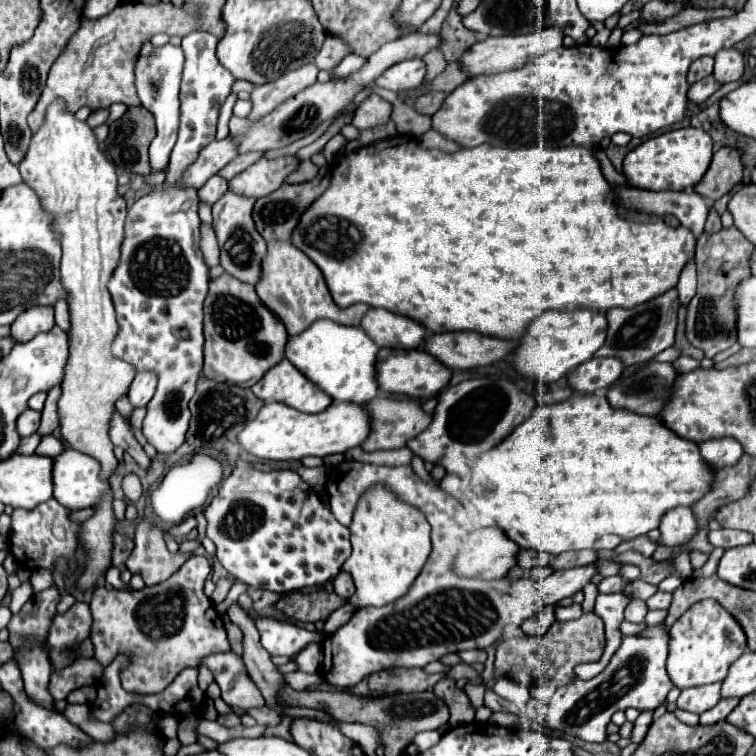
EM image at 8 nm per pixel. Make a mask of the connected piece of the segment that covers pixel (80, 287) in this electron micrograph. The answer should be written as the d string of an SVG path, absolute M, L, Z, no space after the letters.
M56 98L44 116L44 124L34 132L24 158L18 162L22 180L38 190L42 204L56 216L54 228L62 234L62 284L70 292L70 356L62 382L60 430L62 440L102 464L102 474L110 478L118 460L108 436L110 410L114 402L128 392L134 380L134 368L128 362L112 358L110 344L118 332L116 312L106 282L118 264L124 240L126 200L118 194L116 170L98 148L94 130L68 110L62 98Z

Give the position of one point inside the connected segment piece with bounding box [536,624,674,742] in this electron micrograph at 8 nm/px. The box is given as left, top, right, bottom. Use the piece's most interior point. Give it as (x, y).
(637, 677)

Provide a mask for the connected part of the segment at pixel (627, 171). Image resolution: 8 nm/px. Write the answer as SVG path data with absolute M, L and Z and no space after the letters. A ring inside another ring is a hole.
M702 128L670 130L642 142L624 158L624 176L630 186L648 190L688 190L700 182L712 160L712 138Z

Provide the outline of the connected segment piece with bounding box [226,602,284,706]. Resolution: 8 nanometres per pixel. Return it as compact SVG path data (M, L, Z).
M232 602L228 606L226 614L228 614L230 622L234 622L244 634L244 656L242 656L242 660L246 664L250 678L260 688L262 696L266 698L266 704L268 706L276 704L274 694L278 692L278 686L284 684L284 680L282 680L282 674L272 664L270 654L266 654L266 650L260 646L260 634L258 634L254 620L240 608L238 602Z

